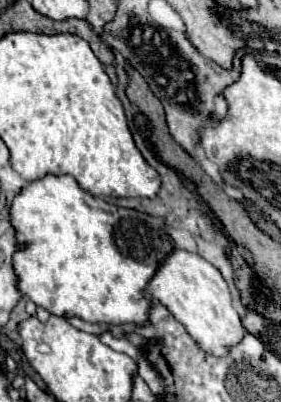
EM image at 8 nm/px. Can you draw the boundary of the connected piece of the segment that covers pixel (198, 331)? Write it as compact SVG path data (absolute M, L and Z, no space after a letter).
M175 249L163 261L163 267L159 267L155 279L151 279L147 289L153 299L161 301L171 311L171 315L187 329L187 333L205 353L211 353L215 357L227 357L231 347L241 343L243 335L247 333L241 325L239 313L233 307L225 279L211 263L207 263L197 253Z

